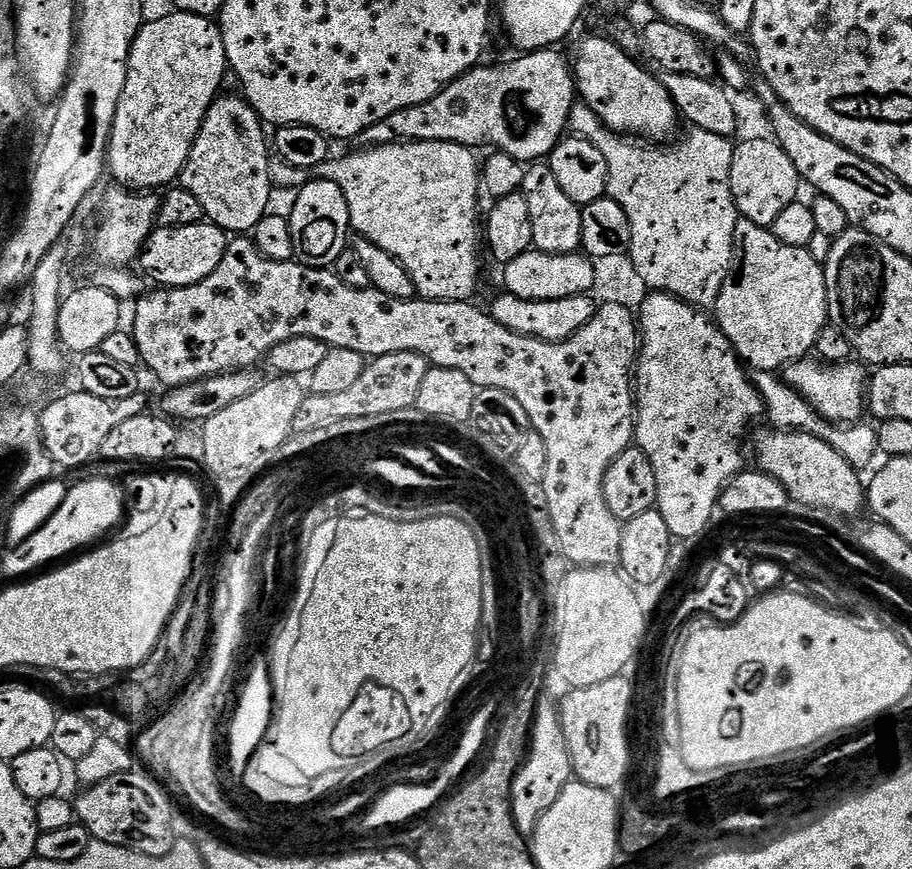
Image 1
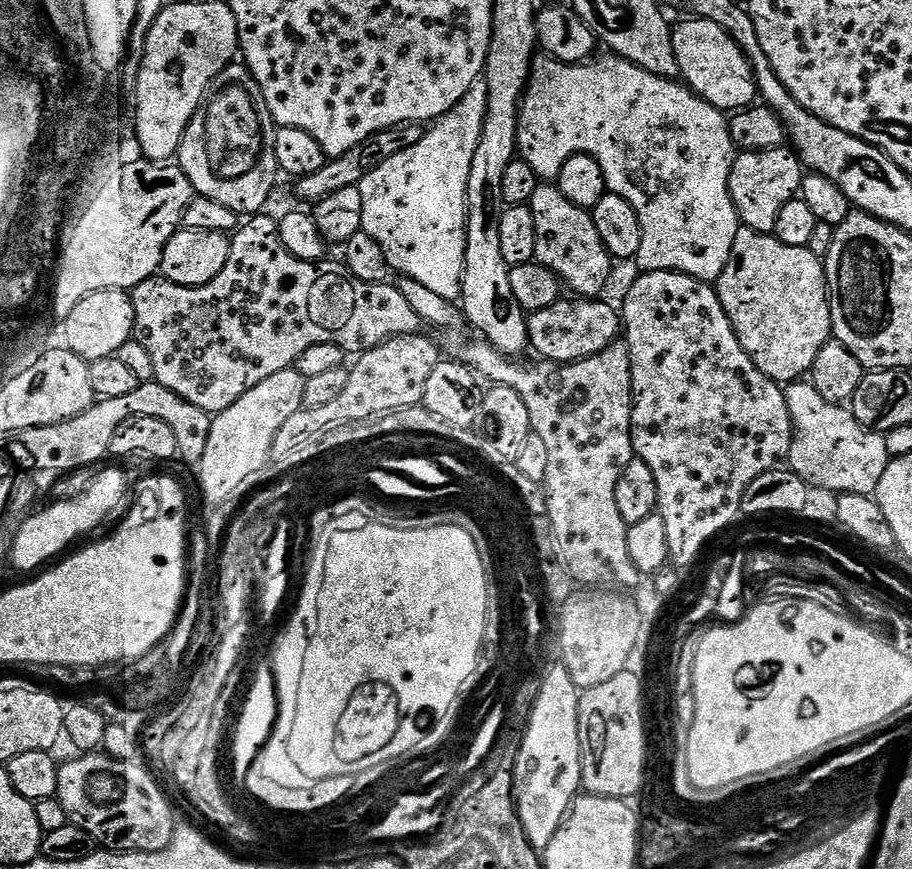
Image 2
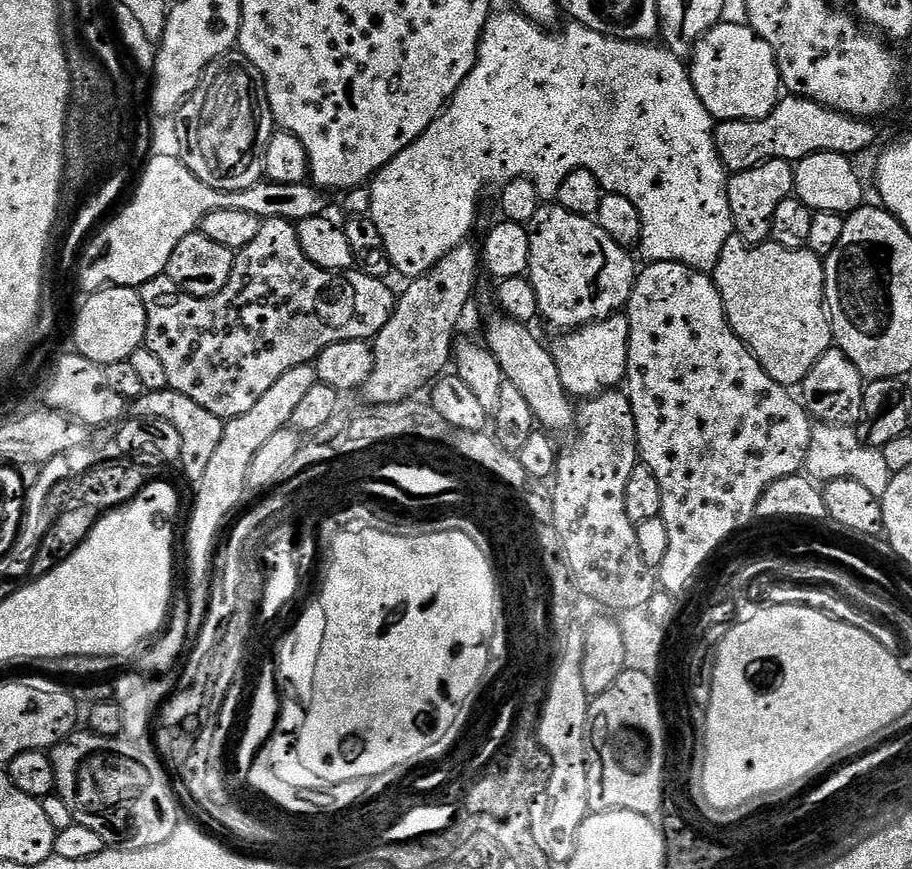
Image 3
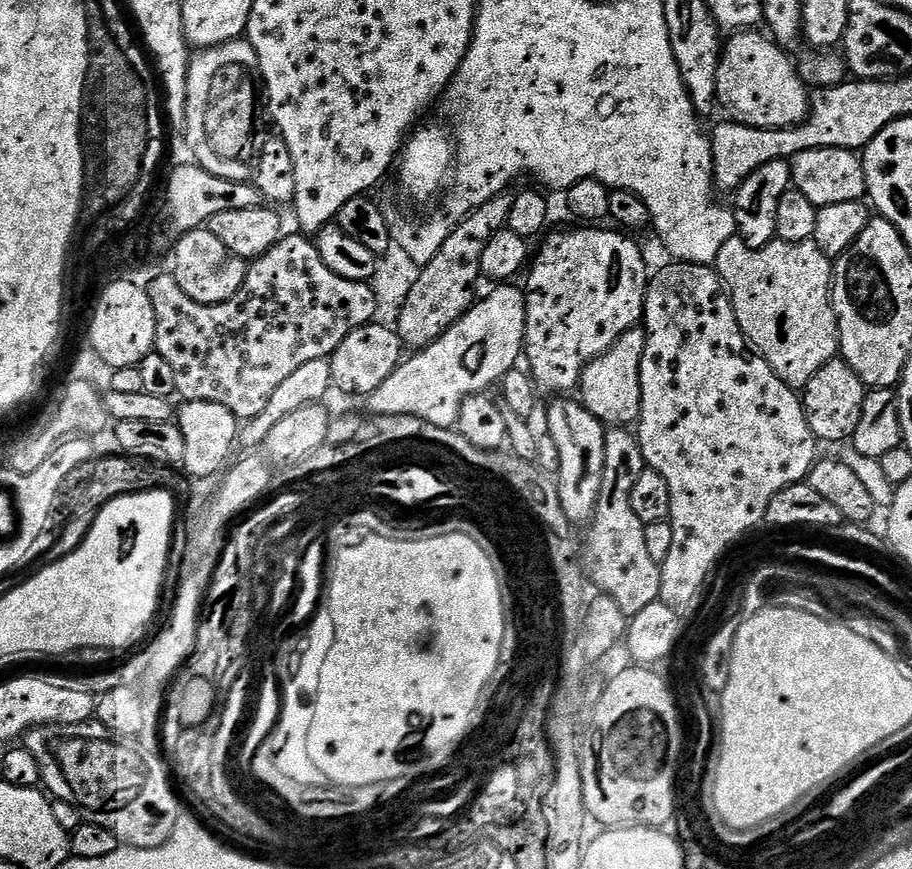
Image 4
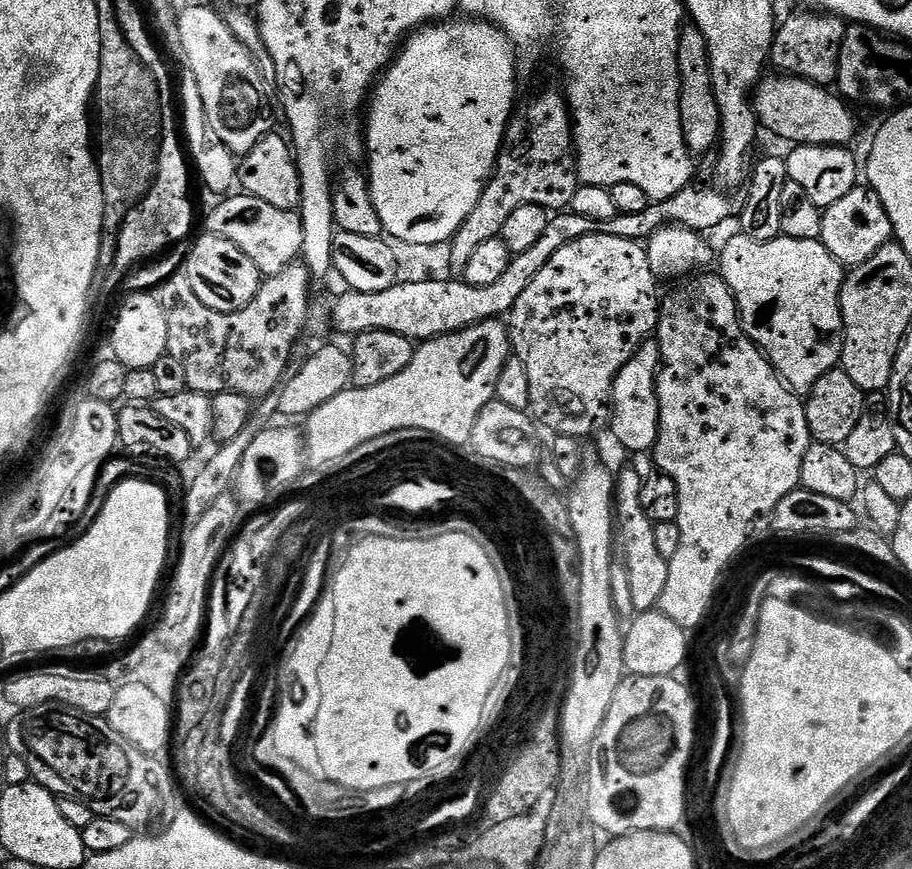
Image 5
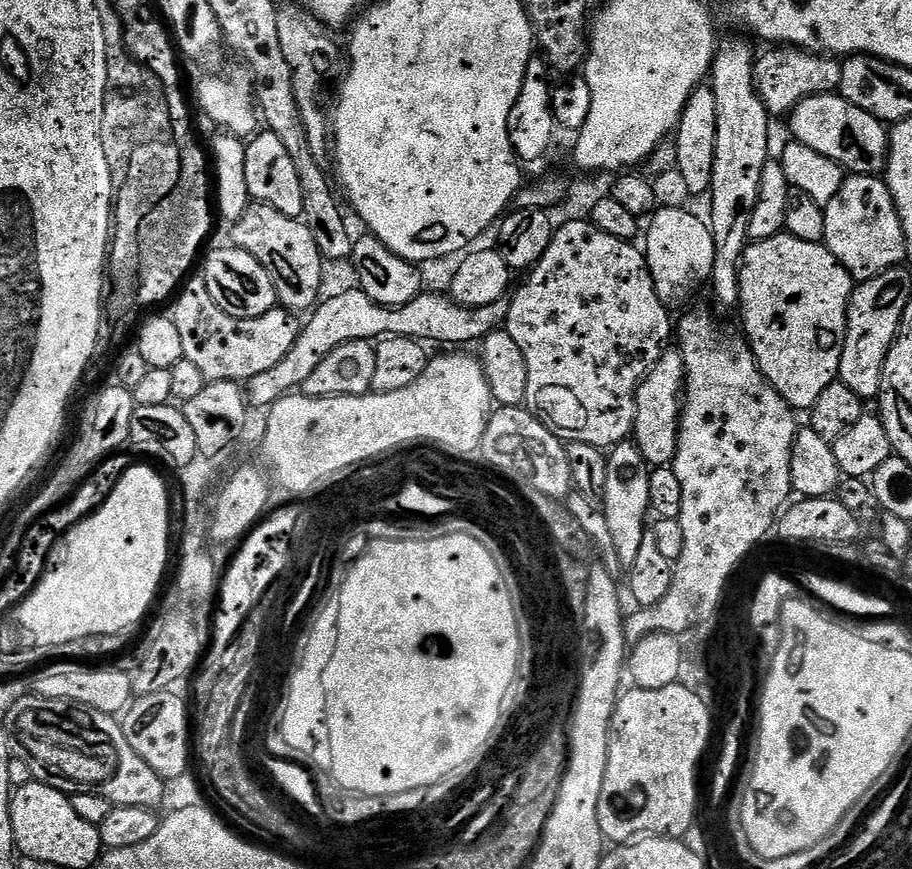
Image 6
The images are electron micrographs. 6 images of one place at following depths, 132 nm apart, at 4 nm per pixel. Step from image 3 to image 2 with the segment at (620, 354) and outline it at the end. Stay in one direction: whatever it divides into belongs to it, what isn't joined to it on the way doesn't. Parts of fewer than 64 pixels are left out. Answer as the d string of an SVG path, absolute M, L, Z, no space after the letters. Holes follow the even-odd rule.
M561 298L555 300L550 306L546 306L542 310L531 313L528 316L528 343L531 351L537 352L537 357L544 360L553 360L555 364L569 364L570 362L578 362L590 358L594 354L598 354L602 350L606 350L606 346L617 343L619 334L622 332L622 316L619 311L616 312L607 304L604 298Z

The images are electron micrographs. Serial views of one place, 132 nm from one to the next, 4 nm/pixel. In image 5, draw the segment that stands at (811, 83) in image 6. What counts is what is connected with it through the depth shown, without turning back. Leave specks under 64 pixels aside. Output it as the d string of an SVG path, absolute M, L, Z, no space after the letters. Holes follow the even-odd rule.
M799 10L793 16L779 21L772 43L770 64L777 73L809 80L812 84L832 86L836 84L838 62L848 24L840 17L815 10Z

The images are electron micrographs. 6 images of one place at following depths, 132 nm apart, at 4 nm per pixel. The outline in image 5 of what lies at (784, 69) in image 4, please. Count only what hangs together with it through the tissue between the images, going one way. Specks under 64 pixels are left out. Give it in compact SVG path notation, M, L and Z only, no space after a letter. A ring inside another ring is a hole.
M765 75L754 89L752 106L756 109L759 127L763 131L765 128L766 131L789 140L789 145L792 146L848 146L856 136L856 120L851 112L853 109L835 91L819 84L812 84L809 80L800 80L796 76Z

